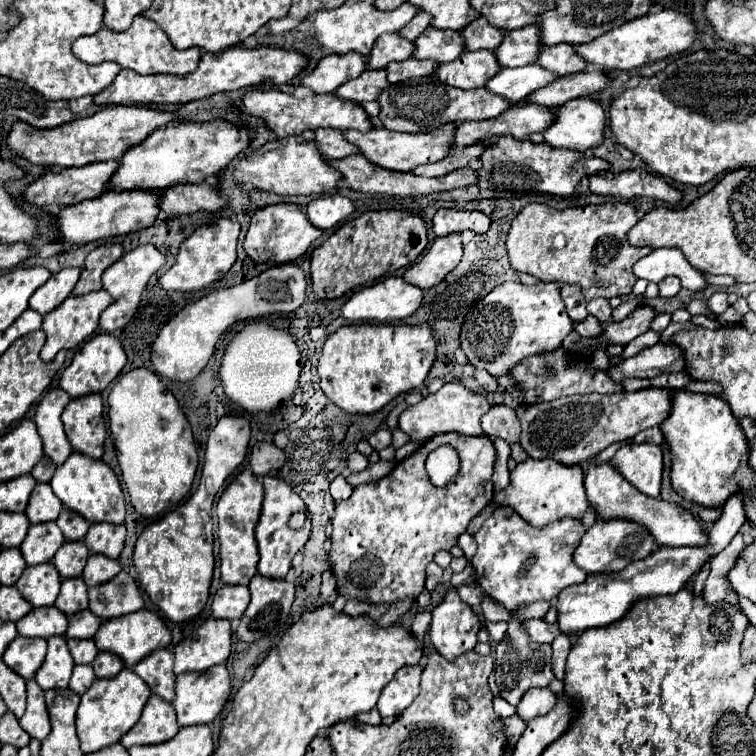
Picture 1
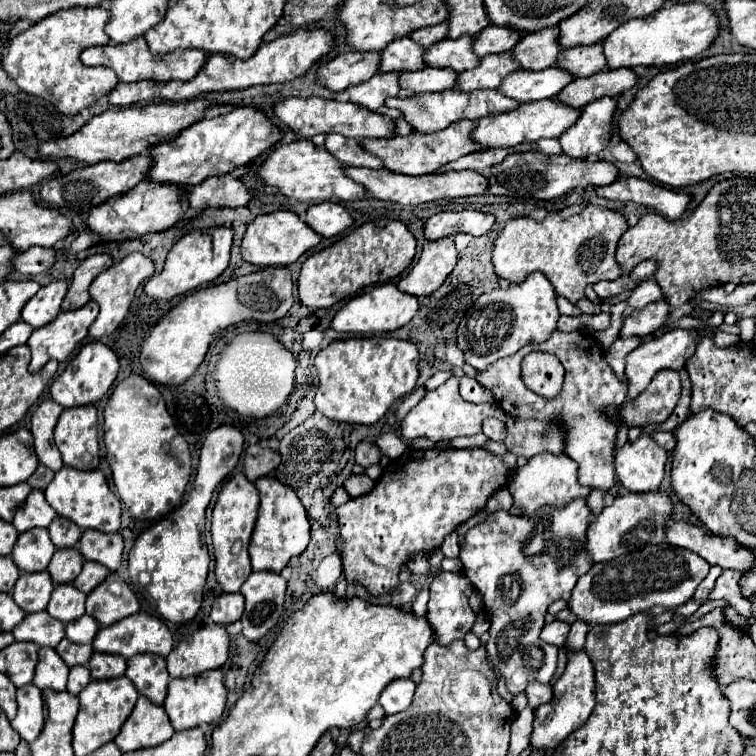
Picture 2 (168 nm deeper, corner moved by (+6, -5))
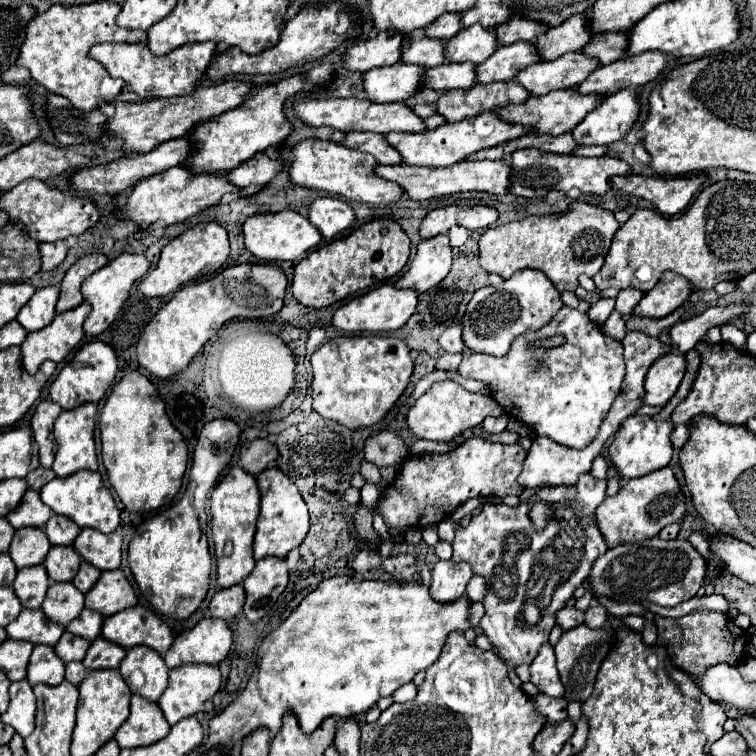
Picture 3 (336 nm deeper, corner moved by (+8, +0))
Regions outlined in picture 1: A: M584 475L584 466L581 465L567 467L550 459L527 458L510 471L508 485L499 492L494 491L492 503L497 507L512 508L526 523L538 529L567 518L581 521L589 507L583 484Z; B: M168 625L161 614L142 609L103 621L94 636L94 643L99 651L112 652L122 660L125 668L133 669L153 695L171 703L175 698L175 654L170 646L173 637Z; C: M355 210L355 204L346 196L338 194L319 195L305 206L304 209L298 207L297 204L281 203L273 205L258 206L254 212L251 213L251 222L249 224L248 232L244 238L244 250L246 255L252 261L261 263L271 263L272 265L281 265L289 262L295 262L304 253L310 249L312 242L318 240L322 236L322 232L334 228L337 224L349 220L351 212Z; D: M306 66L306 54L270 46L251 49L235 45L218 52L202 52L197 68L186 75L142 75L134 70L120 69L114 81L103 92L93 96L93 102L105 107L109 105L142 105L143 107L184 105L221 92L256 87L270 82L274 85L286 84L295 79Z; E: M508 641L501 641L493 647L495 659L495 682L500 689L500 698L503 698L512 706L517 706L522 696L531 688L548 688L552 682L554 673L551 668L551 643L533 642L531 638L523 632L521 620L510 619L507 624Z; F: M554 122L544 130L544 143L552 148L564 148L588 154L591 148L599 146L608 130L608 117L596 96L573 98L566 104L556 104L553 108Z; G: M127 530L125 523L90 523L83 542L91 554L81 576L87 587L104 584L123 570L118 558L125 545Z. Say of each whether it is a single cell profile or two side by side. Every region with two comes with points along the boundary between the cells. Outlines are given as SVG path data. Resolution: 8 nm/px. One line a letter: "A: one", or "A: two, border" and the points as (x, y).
A: one
B: two, border (169, 646), (152, 651), (133, 669)
C: two, border (304, 209), (307, 219), (323, 230)
D: one
E: one
F: one
G: two, border (91, 553), (97, 552), (117, 559)

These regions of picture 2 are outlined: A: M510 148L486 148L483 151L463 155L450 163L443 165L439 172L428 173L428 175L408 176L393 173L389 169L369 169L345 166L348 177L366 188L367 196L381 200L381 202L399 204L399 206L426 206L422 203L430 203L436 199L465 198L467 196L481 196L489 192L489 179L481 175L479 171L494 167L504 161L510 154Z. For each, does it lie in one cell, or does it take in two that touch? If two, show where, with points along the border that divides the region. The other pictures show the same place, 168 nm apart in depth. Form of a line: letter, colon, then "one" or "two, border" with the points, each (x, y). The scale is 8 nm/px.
A: two, border (439, 172), (449, 169), (474, 169), (478, 172)

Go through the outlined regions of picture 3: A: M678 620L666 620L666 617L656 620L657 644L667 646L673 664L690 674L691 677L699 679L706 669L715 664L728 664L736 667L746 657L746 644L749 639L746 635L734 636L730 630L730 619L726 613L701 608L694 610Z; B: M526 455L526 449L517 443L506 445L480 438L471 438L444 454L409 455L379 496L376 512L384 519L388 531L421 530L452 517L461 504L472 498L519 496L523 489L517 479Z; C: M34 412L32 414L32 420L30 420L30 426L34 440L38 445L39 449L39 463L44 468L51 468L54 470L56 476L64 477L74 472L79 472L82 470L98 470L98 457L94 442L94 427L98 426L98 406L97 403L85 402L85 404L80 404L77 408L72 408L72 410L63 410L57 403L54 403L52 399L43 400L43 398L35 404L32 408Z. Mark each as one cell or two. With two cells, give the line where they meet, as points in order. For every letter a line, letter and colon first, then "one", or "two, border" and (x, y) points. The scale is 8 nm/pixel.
A: one
B: one
C: two, border (63, 410), (52, 424), (51, 436), (54, 441), (54, 457), (51, 467)

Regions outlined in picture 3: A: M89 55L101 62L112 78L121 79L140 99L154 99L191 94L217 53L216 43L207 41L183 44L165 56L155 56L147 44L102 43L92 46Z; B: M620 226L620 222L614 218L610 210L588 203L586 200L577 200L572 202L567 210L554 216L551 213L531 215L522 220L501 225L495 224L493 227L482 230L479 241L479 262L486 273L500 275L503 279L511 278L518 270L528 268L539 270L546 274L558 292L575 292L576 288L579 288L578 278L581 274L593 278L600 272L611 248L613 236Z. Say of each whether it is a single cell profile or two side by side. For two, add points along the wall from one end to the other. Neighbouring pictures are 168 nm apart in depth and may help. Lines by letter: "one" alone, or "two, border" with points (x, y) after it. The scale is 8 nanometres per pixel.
A: one
B: one

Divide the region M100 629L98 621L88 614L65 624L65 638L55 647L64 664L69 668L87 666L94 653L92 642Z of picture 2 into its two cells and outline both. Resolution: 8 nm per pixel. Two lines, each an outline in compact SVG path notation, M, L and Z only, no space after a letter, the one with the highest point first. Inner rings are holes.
M85 614L80 619L65 624L65 638L68 638L71 643L92 644L100 629L101 626L98 621Z
M68 638L59 641L59 645L55 647L55 650L60 655L61 660L64 661L64 664L68 665L69 668L87 666L94 653L92 644L71 643Z

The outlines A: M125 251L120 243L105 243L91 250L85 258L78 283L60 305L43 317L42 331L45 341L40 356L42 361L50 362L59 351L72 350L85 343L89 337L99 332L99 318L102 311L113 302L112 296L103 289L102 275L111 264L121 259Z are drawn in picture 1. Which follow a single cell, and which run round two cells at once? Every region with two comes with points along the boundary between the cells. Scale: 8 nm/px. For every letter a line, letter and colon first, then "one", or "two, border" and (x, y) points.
A: two, border (102, 289), (95, 289), (80, 295), (70, 293)

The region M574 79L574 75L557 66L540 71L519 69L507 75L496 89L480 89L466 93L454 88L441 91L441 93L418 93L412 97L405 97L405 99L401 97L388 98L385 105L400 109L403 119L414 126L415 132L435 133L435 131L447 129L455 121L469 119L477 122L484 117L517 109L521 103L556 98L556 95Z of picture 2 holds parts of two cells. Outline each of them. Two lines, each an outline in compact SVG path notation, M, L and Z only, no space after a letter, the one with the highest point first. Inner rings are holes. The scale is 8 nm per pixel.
M557 66L540 71L519 69L507 75L497 88L519 103L538 102L556 98L574 79L574 75Z
M457 88L441 91L441 93L418 93L412 97L394 97L388 98L385 105L387 107L400 109L403 113L403 119L406 119L410 125L413 125L415 132L435 133L447 129L451 123L462 119L479 121L484 117L498 115L517 109L521 103L503 95L498 88L480 89L466 93Z

